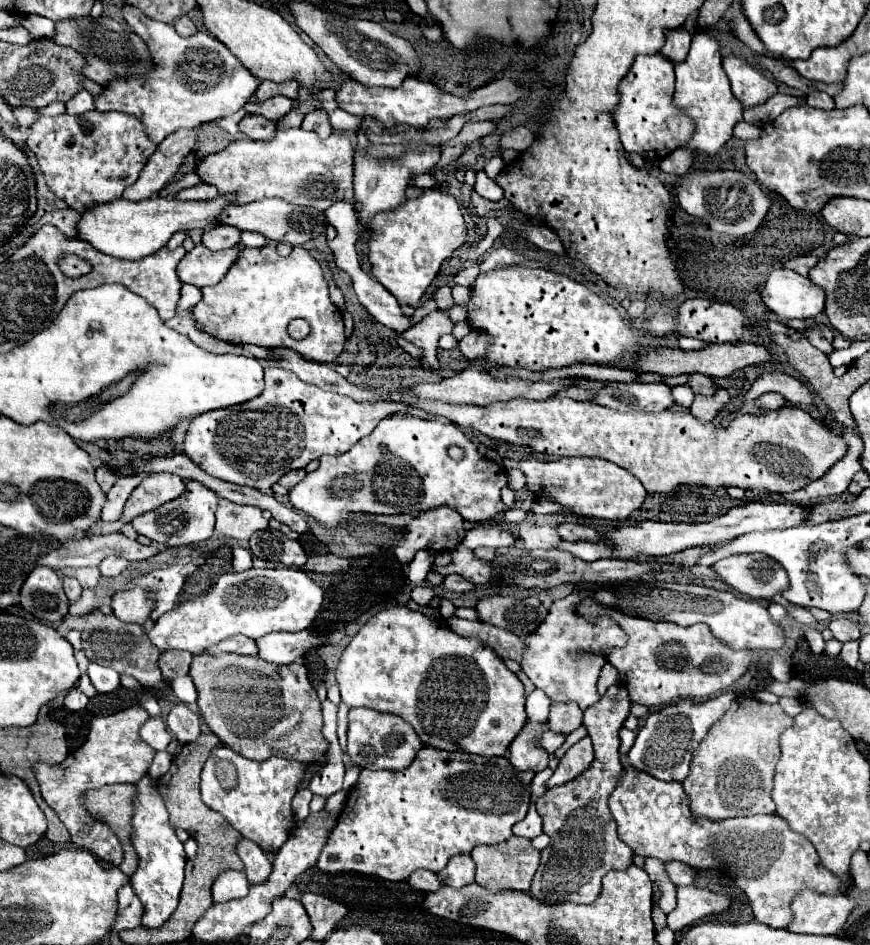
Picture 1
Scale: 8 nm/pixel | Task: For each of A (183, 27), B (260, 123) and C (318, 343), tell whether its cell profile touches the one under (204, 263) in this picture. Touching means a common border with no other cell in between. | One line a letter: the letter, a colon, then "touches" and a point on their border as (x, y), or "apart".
A: apart
B: apart
C: touches (226, 272)

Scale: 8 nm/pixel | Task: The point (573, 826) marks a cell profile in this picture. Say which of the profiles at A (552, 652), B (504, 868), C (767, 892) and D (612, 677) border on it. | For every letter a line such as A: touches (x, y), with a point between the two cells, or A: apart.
A: touches (594, 704)
B: touches (535, 871)
C: touches (614, 816)
D: touches (609, 687)

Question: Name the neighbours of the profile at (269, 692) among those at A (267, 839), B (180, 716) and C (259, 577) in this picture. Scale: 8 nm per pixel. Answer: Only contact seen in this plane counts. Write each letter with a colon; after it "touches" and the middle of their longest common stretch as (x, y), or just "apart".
A: touches (265, 759)
B: touches (199, 717)
C: touches (199, 653)

